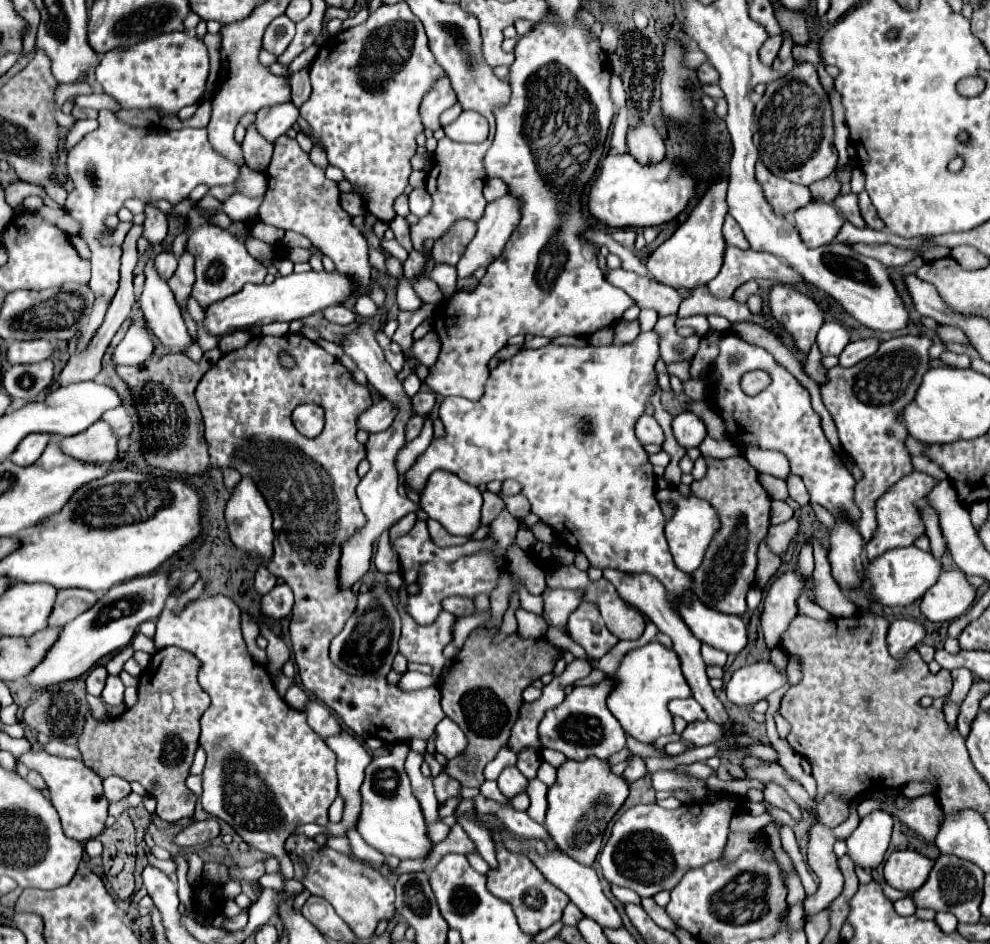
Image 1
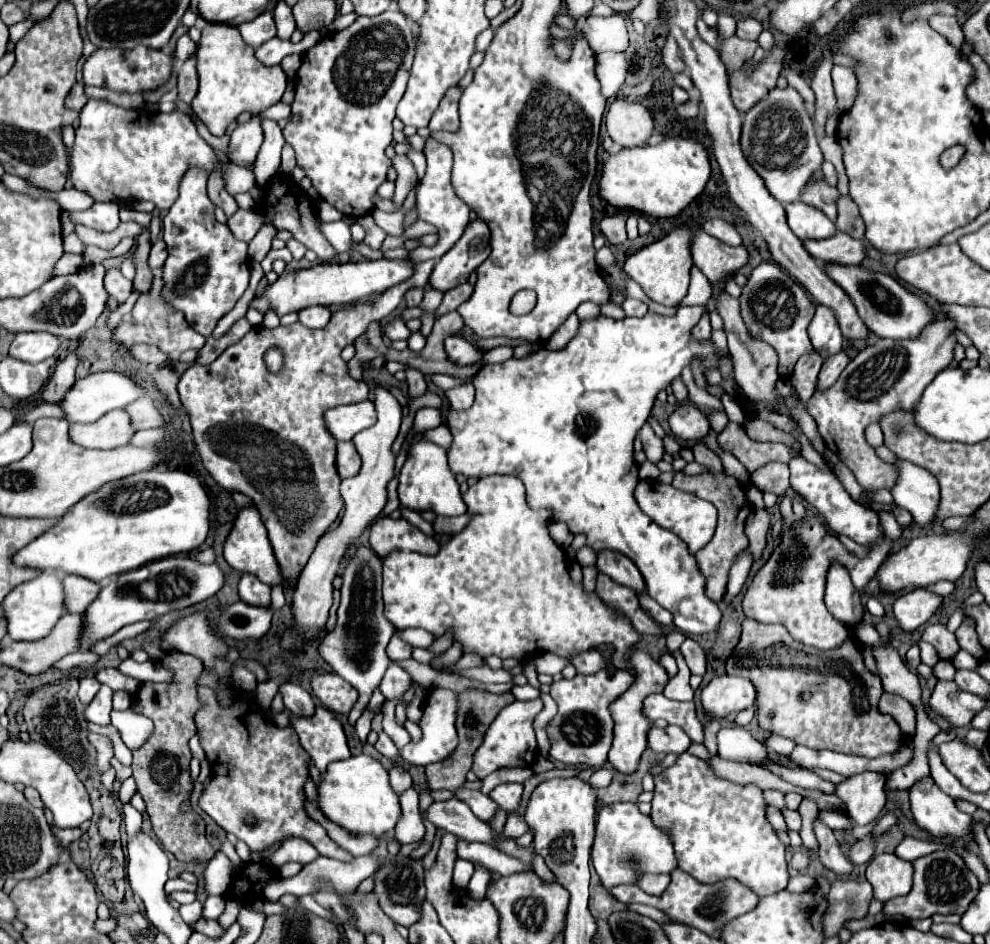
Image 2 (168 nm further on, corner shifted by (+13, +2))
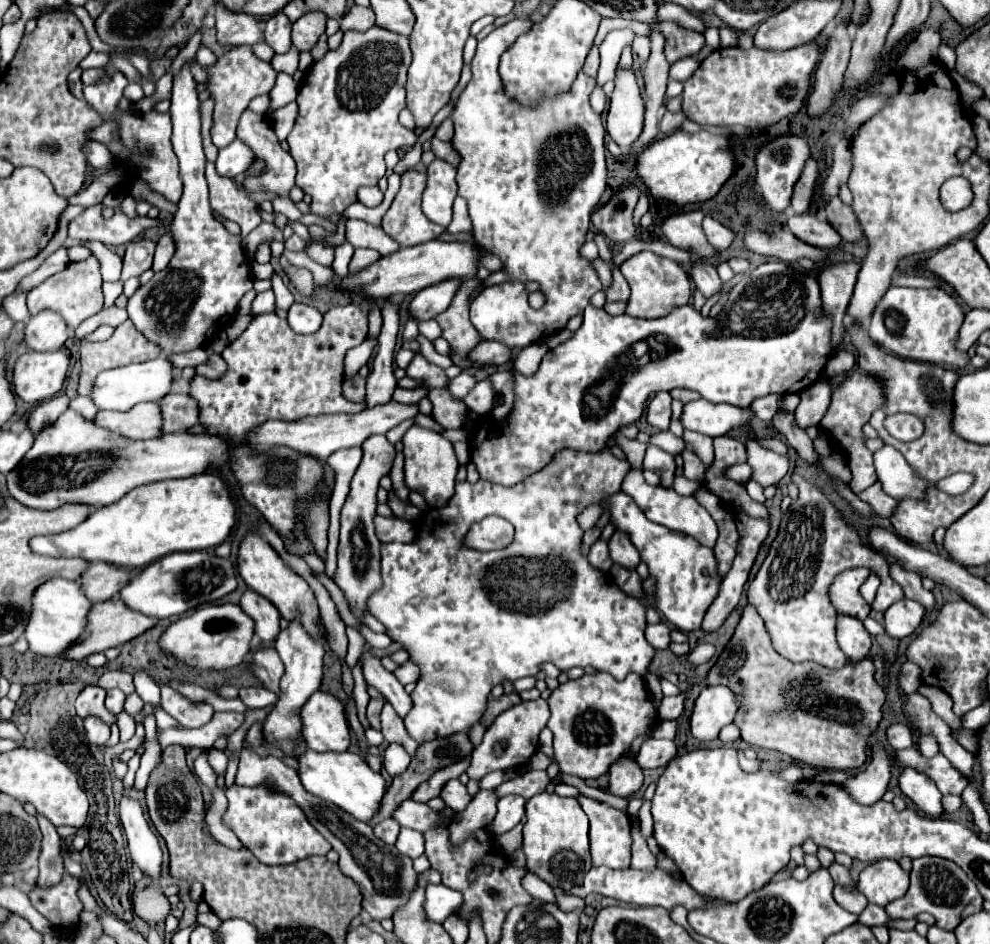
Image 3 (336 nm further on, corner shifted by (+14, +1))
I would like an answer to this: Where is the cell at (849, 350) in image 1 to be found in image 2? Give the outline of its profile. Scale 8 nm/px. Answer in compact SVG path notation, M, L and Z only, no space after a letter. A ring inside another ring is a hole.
M839 352L839 354L827 358L827 360L823 362L821 372L819 372L819 380L817 380L817 388L815 388L815 390L823 392L823 390L831 388L831 386L837 382L839 374L843 372L843 368L847 366L847 362L849 362L849 356L847 356L845 352Z

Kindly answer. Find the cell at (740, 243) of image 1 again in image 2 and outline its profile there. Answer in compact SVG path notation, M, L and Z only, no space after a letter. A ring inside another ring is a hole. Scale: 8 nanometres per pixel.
M713 218L713 220L705 222L705 224L703 224L703 230L705 230L707 234L719 238L721 242L729 244L729 246L739 246L739 244L741 244L741 236L739 236L739 232L735 230L735 226L729 224L729 222L725 222L725 220L721 220L721 218Z

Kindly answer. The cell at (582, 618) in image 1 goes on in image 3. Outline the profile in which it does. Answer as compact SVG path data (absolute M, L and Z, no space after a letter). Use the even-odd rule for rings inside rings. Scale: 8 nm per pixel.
M596 541L596 543L590 547L588 563L590 563L594 569L598 569L598 571L604 571L604 573L610 571L612 561L610 561L610 557L608 557L608 543L606 543L606 541Z

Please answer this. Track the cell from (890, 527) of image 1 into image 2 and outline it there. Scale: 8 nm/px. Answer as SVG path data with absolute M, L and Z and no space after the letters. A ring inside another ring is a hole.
M885 538L885 542L881 542L881 544L877 544L877 546L871 548L871 554L869 554L865 560L859 560L859 562L855 564L855 568L851 568L849 576L851 576L853 586L855 586L859 592L861 592L861 590L865 588L865 584L875 576L875 572L877 572L879 566L881 566L881 562L883 562L885 556L889 554L889 550L891 550L891 540Z

